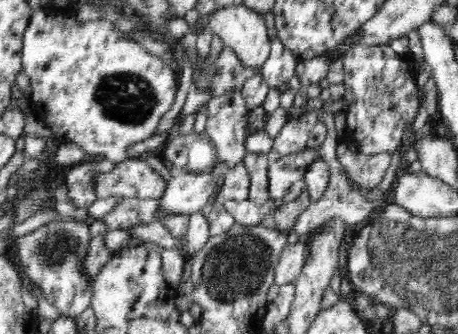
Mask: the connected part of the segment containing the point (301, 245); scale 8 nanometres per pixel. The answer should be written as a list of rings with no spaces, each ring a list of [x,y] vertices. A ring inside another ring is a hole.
[[[295,237],[292,242],[287,243],[281,252],[279,261],[274,269],[274,283],[279,287],[294,283],[298,273],[304,266],[305,247],[307,247],[308,238]]]

